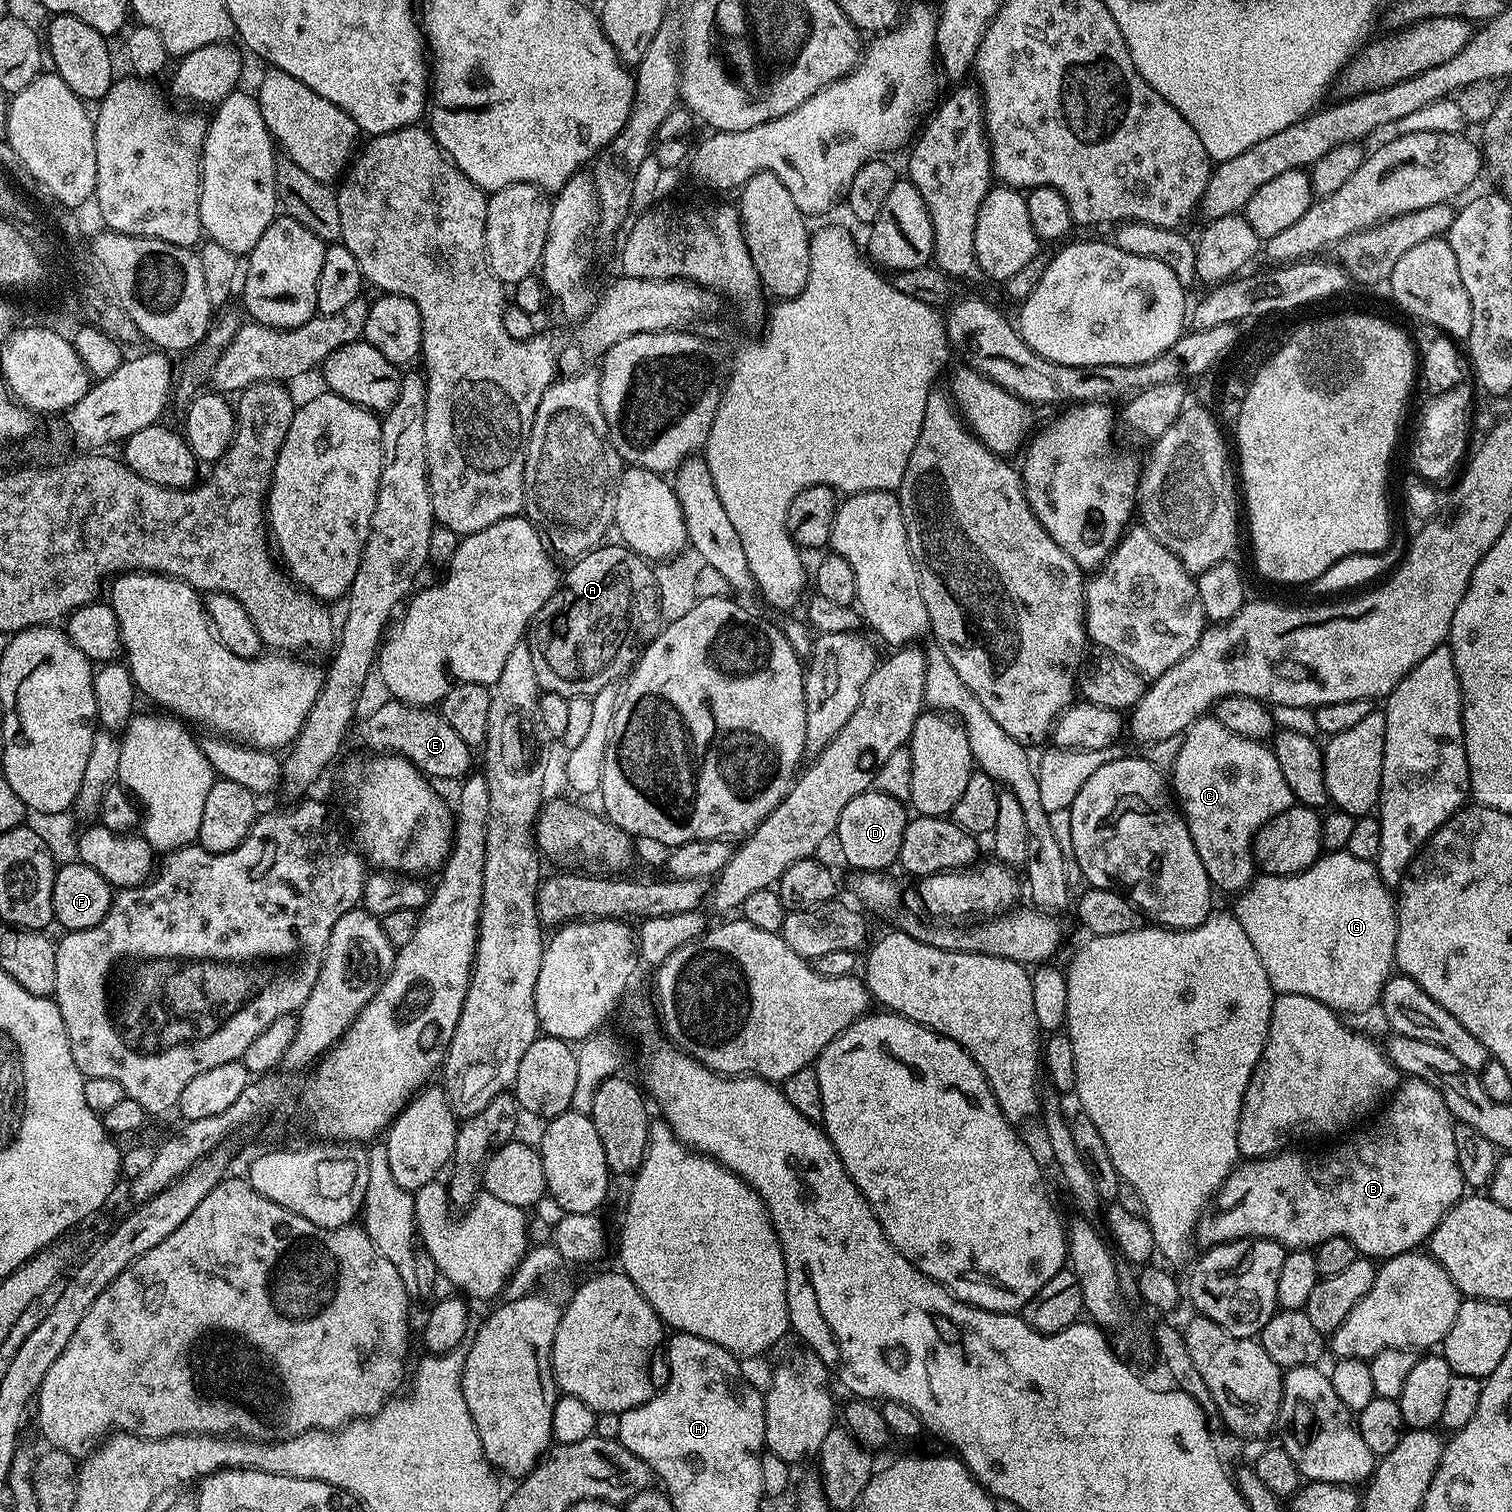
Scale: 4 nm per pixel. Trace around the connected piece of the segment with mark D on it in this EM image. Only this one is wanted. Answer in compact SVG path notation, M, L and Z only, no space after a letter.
M869 790L846 802L846 810L842 810L842 818L838 818L834 840L840 843L840 852L844 855L845 862L854 868L853 870L884 872L900 859L902 834L909 819L909 809L901 801L881 792Z

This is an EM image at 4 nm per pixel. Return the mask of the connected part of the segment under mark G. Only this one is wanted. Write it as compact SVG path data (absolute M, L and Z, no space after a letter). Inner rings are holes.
M1347 850L1328 852L1315 860L1305 872L1293 876L1257 875L1252 883L1235 897L1236 921L1246 930L1250 942L1254 942L1254 950L1258 950L1258 958L1262 958L1262 967L1266 970L1266 978L1270 978L1273 993L1302 994L1306 998L1314 998L1338 1014L1368 1014L1372 1009L1368 1004L1344 1004L1344 992L1340 992L1340 984L1344 980L1332 980L1332 976L1340 976L1340 964L1344 960L1360 960L1364 964L1364 956L1384 956L1380 964L1384 964L1384 972L1393 975L1396 959L1396 906L1394 896L1385 885L1380 883L1380 875L1375 863L1370 860L1354 858ZM1296 908L1300 908L1300 928L1296 928ZM1304 952L1316 952L1316 960L1308 956L1304 960Z

